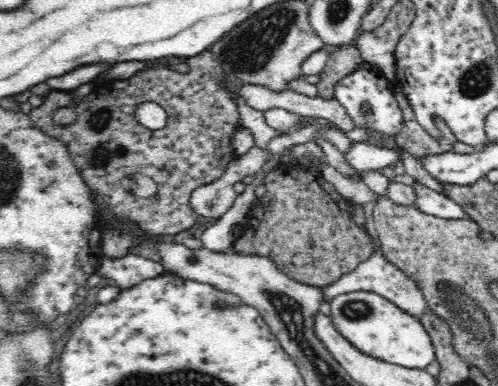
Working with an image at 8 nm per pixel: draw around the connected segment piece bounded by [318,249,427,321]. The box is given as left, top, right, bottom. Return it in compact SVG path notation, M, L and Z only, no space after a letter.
M377 249L376 253L370 256L368 260L356 266L354 271L344 274L337 281L332 282L330 285L318 287L318 289L320 289L324 301L330 301L339 294L354 292L354 290L374 292L388 299L390 302L394 303L396 307L400 307L402 311L412 315L412 317L418 319L418 321L427 312L427 304L424 300L424 295L422 295L422 291L416 287L416 283L409 280L401 271L398 271L398 268L394 268L390 262L387 262L386 257Z

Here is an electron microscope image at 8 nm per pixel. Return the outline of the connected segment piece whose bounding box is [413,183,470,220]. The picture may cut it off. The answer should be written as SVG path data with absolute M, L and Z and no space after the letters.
M415 183L413 187L417 196L414 206L420 211L437 218L470 220L464 208L453 202L447 195L439 194L420 183Z

